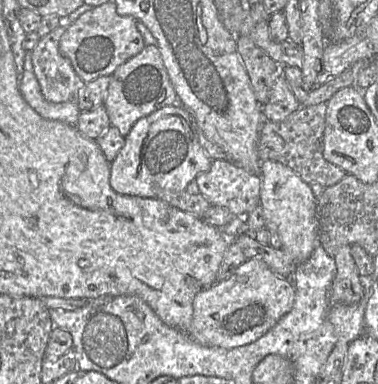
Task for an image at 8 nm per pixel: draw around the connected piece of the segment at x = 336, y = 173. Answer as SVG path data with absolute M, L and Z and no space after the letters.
M327 103L313 106L300 106L295 112L281 122L264 120L259 131L257 144L261 161L279 162L297 173L307 184L318 183L330 187L345 177L346 172L328 162L323 156L323 134Z

